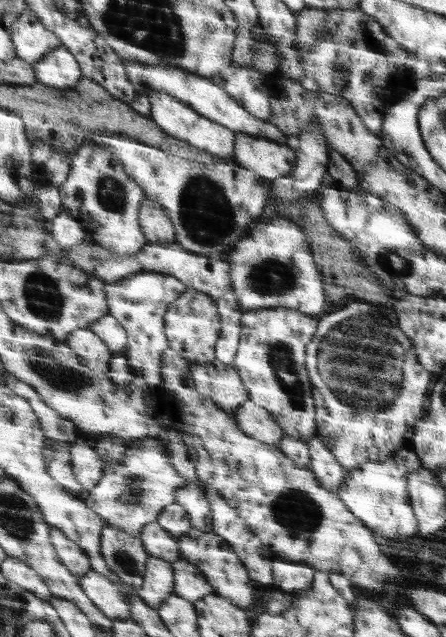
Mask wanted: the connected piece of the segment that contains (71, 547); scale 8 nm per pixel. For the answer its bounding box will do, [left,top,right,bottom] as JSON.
[50,529,92,578]

